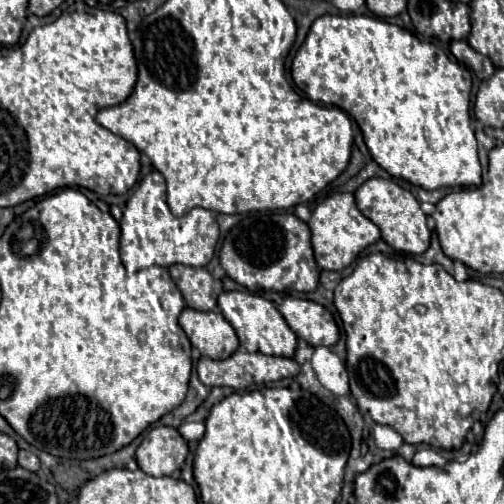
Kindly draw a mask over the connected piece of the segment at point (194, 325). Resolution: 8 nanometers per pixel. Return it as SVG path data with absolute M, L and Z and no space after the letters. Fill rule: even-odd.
M184 308L178 324L193 348L198 348L200 357L222 360L238 350L238 336L234 328L216 312L200 312L194 308Z

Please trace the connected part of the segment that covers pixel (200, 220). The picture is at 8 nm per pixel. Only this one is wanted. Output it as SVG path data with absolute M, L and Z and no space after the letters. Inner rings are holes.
M158 170L146 174L130 200L126 202L120 220L120 258L128 272L138 272L148 266L206 266L218 242L218 224L212 212L194 208L184 216L174 216L166 204L166 182Z

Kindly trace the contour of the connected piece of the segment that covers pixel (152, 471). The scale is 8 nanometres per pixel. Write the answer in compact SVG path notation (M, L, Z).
M154 426L136 450L136 462L150 476L168 476L182 466L188 444L176 428Z

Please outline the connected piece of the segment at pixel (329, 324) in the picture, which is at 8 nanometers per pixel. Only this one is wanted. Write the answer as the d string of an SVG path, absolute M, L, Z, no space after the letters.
M288 296L278 310L292 332L298 338L304 338L310 346L334 346L338 342L338 326L324 306Z

